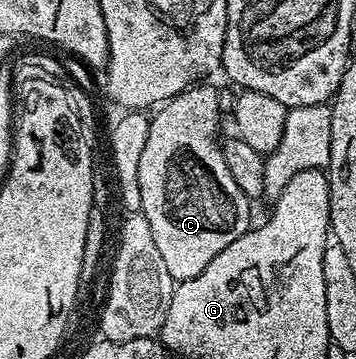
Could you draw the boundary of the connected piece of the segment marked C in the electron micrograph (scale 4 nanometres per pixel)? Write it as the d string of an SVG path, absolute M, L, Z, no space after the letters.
M195 85L181 91L176 97L167 99L150 115L148 142L144 144L144 154L140 156L140 214L148 217L156 249L160 249L160 257L164 257L164 265L175 281L191 279L196 277L196 273L204 273L204 269L208 269L208 261L212 261L216 253L228 249L236 237L252 227L252 200L240 193L240 185L236 177L228 173L228 165L222 156L218 119L223 118L223 113L216 102L218 87L202 86L206 85Z

